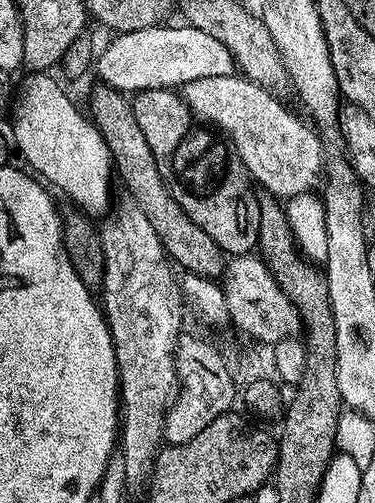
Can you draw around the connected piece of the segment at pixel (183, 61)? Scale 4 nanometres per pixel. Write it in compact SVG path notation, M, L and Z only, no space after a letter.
M190 25L167 26L116 34L112 38L115 40L103 52L98 52L97 69L99 67L99 75L103 78L100 80L114 91L138 93L153 89L179 89L201 77L236 74L235 58L221 41L217 41L217 37L209 37L209 33L201 33L201 29Z

